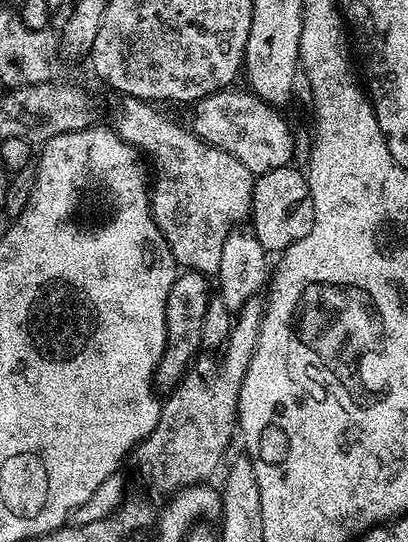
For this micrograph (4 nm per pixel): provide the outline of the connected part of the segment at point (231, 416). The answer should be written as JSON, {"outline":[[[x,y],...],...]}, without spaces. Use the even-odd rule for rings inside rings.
{"outline":[[[259,298],[246,301],[239,311],[235,312],[232,328],[228,333],[228,339],[224,342],[217,359],[201,354],[188,368],[188,372],[180,379],[179,383],[167,392],[166,398],[160,405],[158,425],[135,448],[134,460],[140,466],[140,471],[146,478],[152,479],[152,487],[163,497],[180,492],[185,487],[193,487],[211,480],[210,477],[220,467],[224,454],[228,451],[228,442],[232,435],[238,431],[238,416],[236,406],[240,396],[240,386],[246,377],[246,369],[250,365],[250,357],[258,345],[258,333],[264,316],[264,303]]]}

